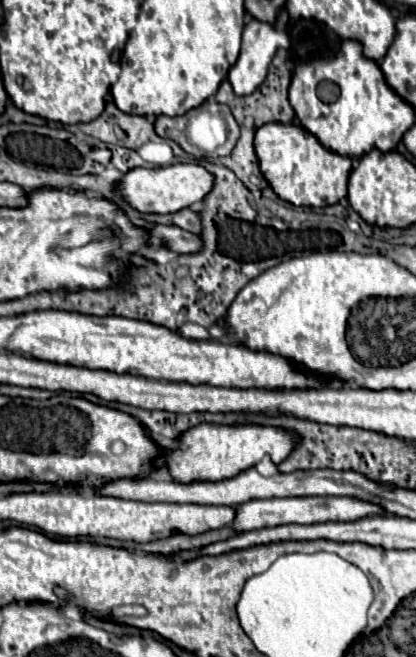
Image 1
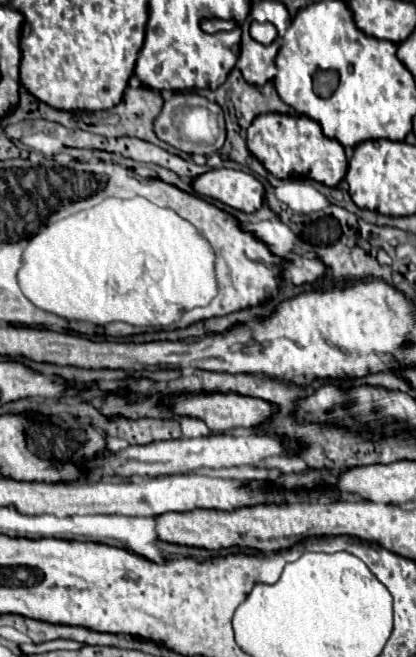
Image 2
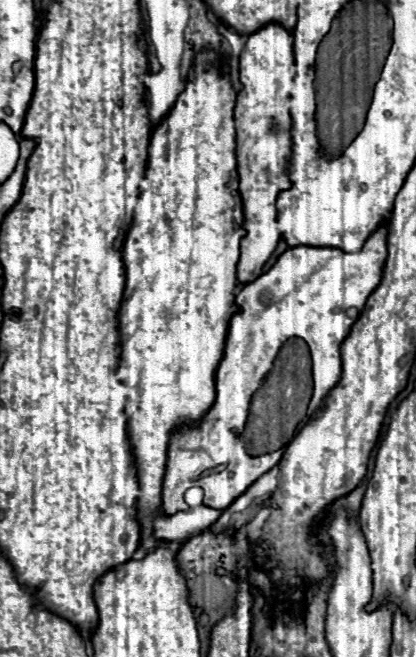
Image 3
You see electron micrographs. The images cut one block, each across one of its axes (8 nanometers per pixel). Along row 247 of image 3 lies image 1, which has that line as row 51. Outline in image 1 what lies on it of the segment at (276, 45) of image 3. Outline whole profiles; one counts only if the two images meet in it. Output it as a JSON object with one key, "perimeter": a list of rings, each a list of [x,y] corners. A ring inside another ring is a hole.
{"perimeter":[[[250,20],[242,34],[242,50],[236,64],[228,72],[228,80],[238,96],[246,96],[266,80],[270,60],[280,44],[290,44],[290,38],[268,22]]]}

